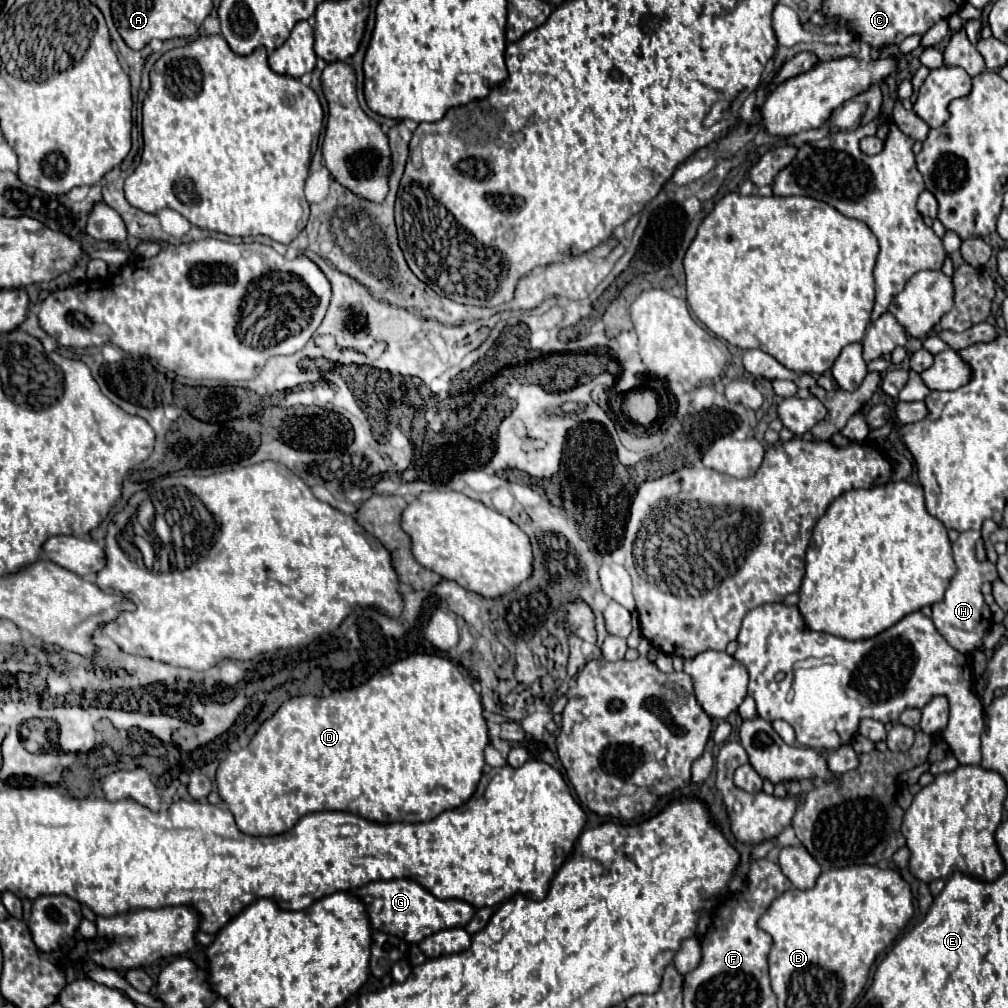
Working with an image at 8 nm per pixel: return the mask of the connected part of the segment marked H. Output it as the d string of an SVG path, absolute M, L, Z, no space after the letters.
M963 531L959 539L953 543L953 557L955 557L957 571L945 591L945 599L933 605L933 617L931 617L937 631L947 639L947 643L963 655L971 655L973 651L985 651L983 635L987 627L991 625L991 611L983 599L981 585L983 581L997 579L997 569L989 561L979 563L975 559L973 547L979 537L981 537L981 531Z

